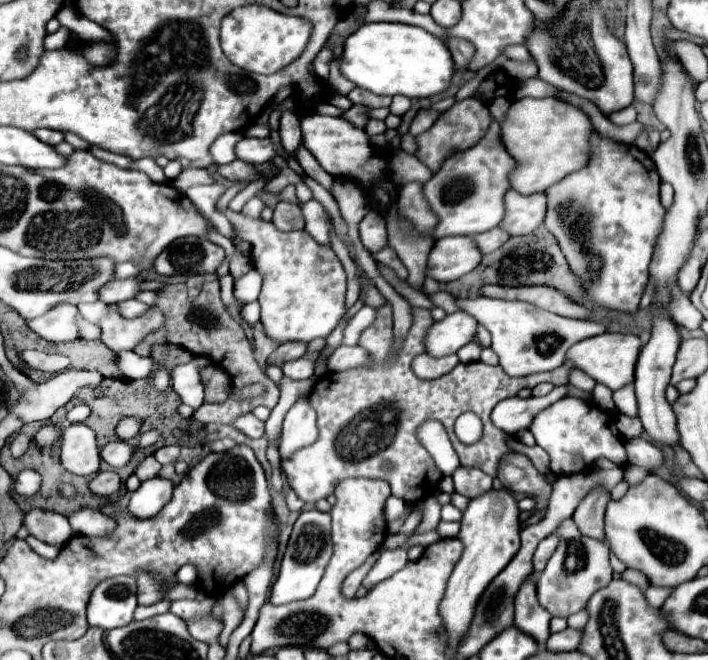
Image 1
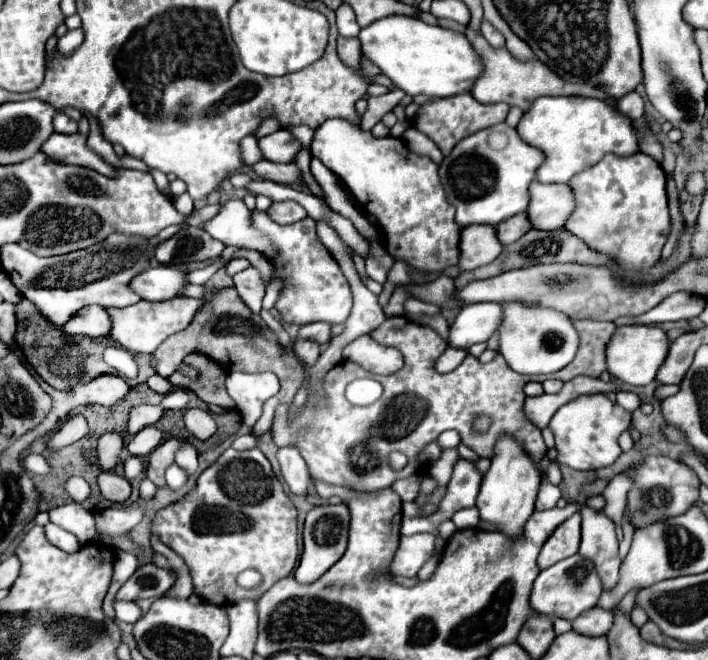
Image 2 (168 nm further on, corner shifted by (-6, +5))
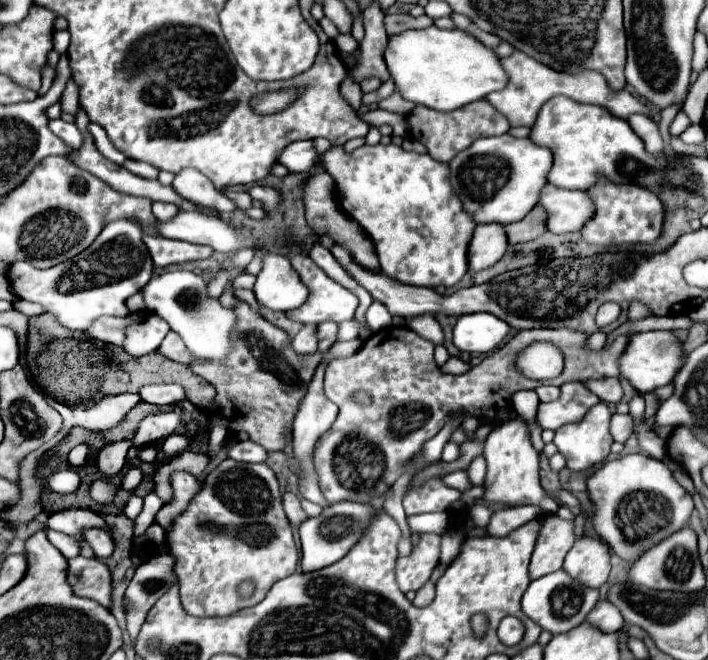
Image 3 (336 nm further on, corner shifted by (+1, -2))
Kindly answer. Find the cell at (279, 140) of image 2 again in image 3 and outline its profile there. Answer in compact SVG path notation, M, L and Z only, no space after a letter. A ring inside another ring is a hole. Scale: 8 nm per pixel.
M310 140L292 142L280 152L280 158L278 158L278 162L284 164L290 172L308 172L316 164L316 160L318 160L318 154Z

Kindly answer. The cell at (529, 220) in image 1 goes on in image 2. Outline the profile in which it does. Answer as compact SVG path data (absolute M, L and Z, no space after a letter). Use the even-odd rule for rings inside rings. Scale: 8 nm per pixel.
M531 183L531 205L527 209L535 227L563 229L571 213L575 211L575 195L569 185L545 185Z

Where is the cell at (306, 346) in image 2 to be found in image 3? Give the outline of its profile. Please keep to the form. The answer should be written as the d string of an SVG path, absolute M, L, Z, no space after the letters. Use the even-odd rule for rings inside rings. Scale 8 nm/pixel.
M306 324L292 340L292 348L298 352L298 354L314 354L318 348L316 348L318 340L316 340L316 326L312 324Z

